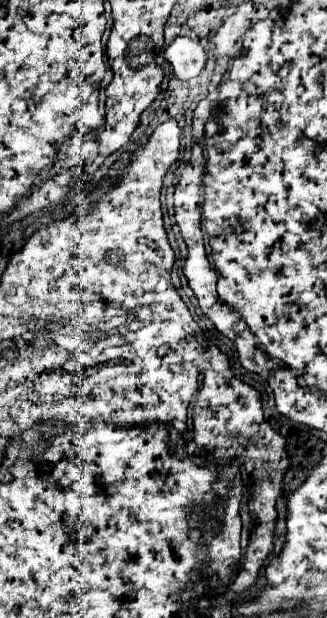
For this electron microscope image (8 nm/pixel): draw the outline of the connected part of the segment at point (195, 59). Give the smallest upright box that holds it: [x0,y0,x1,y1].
[163,36,207,80]

